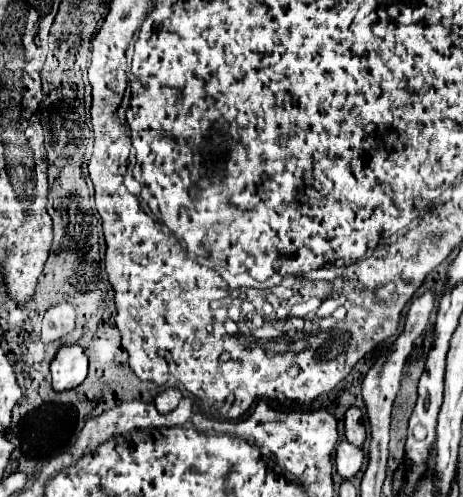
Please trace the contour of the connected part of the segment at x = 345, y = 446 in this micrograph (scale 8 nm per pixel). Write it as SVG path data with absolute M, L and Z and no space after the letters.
M341 440L335 450L335 470L343 478L351 478L357 474L361 464L363 464L363 450L349 444L347 440Z

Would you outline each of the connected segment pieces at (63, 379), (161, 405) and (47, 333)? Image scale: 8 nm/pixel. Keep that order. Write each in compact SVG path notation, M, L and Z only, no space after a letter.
M63 344L51 360L53 390L79 386L87 376L87 354L79 344Z
M167 388L165 392L161 392L157 398L155 398L155 408L161 412L161 414L167 414L171 410L177 408L179 400L183 398L181 390L179 388Z
M59 302L51 306L43 316L43 342L65 338L75 328L75 306L71 302Z

